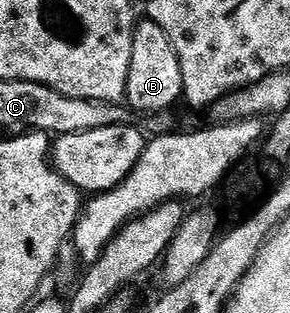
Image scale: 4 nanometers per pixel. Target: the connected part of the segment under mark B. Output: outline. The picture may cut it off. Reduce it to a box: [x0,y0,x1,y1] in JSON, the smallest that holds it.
[125,19,184,112]

